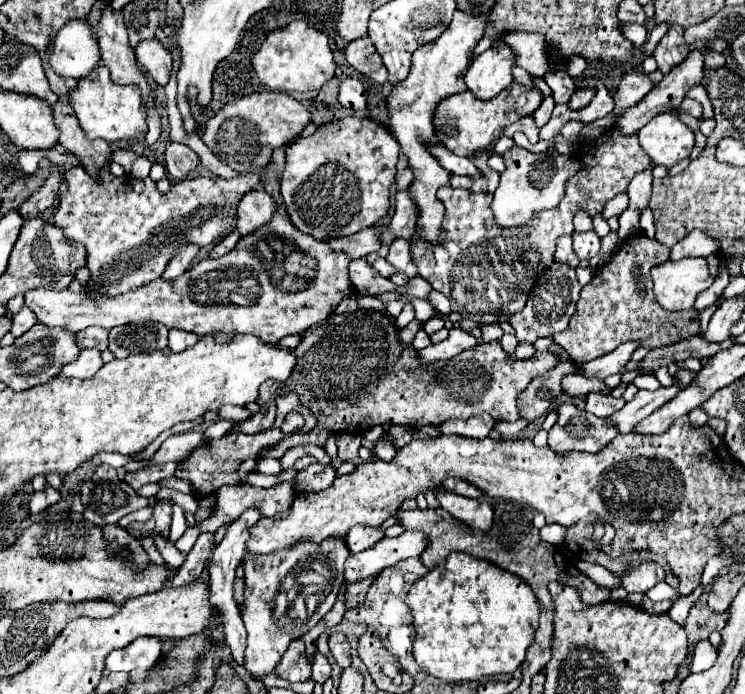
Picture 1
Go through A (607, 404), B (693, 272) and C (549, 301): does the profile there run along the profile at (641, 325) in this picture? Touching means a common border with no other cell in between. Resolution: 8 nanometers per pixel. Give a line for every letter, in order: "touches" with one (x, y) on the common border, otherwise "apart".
A: apart
B: touches (655, 296)
C: touches (572, 314)

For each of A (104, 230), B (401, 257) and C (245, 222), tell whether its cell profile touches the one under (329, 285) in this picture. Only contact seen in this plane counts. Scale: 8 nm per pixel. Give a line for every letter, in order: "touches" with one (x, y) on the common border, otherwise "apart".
A: touches (134, 289)
B: apart
C: touches (261, 228)

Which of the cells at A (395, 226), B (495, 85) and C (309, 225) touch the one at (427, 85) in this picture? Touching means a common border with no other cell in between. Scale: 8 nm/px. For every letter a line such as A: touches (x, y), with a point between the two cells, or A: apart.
A: touches (415, 210)
B: touches (465, 72)
C: touches (395, 138)

